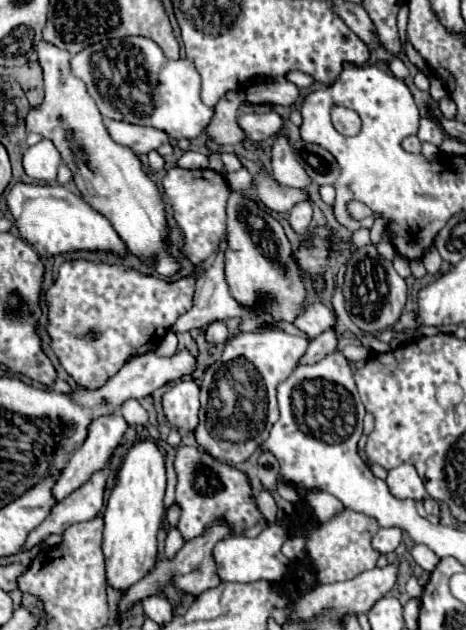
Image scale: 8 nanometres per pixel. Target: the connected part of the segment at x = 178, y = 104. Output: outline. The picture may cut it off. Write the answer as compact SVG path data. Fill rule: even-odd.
M144 36L114 38L104 44L92 44L78 52L70 62L74 74L86 84L104 118L152 126L168 132L172 138L198 138L204 134L212 108L200 100L200 74L186 58L170 60L160 46Z

